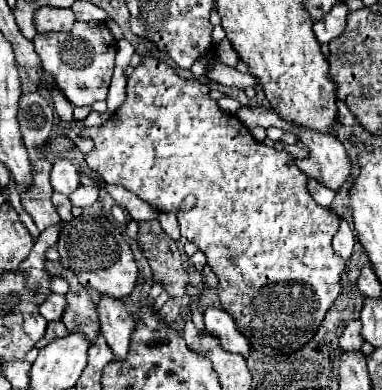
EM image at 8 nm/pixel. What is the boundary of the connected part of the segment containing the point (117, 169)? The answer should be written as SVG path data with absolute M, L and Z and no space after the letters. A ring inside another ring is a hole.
M145 52L141 56L141 64L133 70L133 76L127 80L127 100L121 104L121 108L103 126L83 128L79 132L79 136L81 138L91 138L95 142L93 150L85 154L85 162L107 184L119 184L119 186L127 188L129 192L133 192L141 200L153 204L159 212L175 212L177 214L177 220L179 220L179 226L181 226L181 236L187 238L189 242L193 242L201 252L205 252L207 264L211 266L211 270L219 278L217 292L219 292L221 308L235 318L237 328L251 342L251 346L255 350L259 350L263 354L287 354L287 352L293 352L293 350L301 348L303 344L307 344L313 338L313 334L319 328L325 312L329 310L329 306L335 302L335 298L341 292L341 272L345 268L345 260L331 246L331 240L339 230L339 216L333 214L331 208L323 208L311 198L311 194L307 190L309 178L305 176L305 172L301 172L297 168L297 164L293 162L293 156L287 150L265 146L263 142L255 140L251 136L249 128L235 114L223 112L219 108L219 104L211 100L209 86L201 84L199 80L181 78L167 62L155 58L151 52ZM185 196L195 196L195 206L191 210L181 210L181 204L183 204Z

